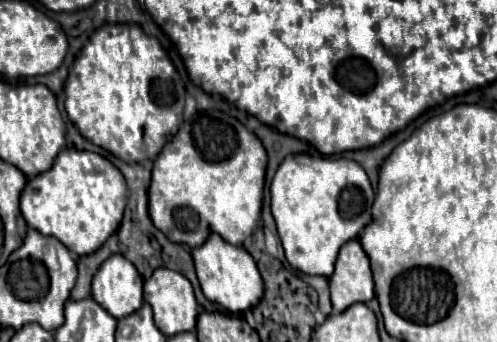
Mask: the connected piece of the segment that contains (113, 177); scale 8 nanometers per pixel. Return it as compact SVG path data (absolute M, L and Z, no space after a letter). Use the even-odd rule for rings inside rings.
M63 148L53 166L27 180L21 194L21 212L27 224L43 236L53 236L71 252L95 252L117 228L127 202L123 174L101 154Z

